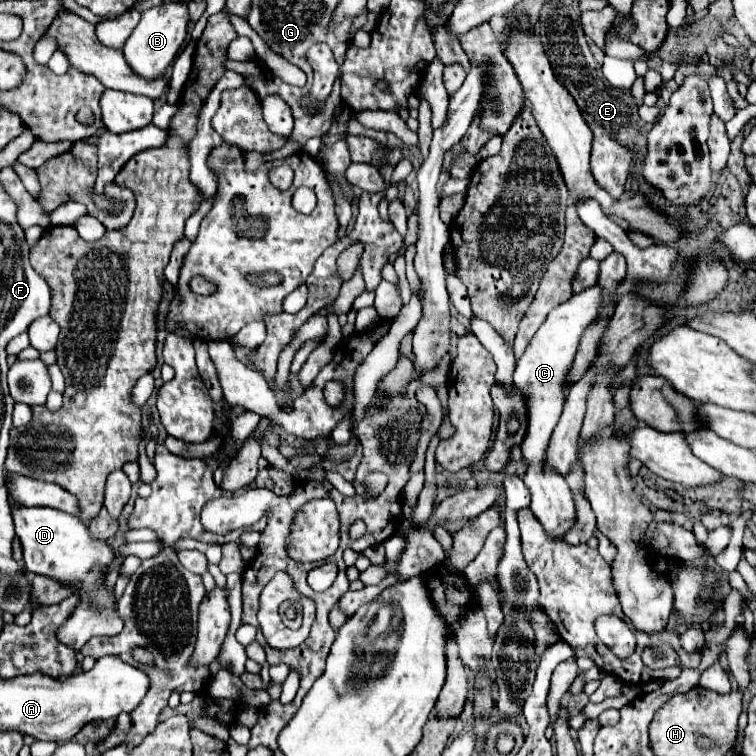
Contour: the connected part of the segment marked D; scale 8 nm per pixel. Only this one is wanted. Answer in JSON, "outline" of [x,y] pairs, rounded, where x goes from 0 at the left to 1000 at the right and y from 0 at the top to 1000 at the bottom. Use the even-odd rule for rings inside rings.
{"outline":[[[20,671],[17,676],[20,705],[30,721],[30,742],[36,755],[67,763],[81,774],[89,774],[107,790],[107,800],[91,813],[91,819],[75,832],[75,845],[97,861],[128,840],[155,840],[163,832],[163,819],[155,811],[155,792],[149,779],[142,779],[139,761],[142,750],[152,739],[152,729],[142,716],[120,710],[118,700],[107,687],[86,681],[83,676],[65,671]]]}

